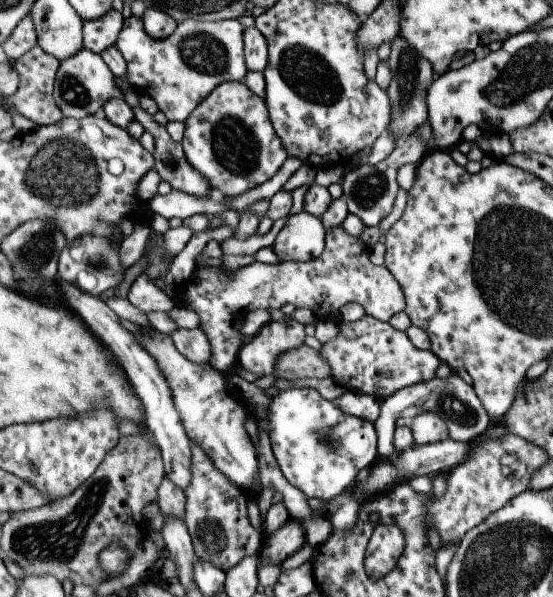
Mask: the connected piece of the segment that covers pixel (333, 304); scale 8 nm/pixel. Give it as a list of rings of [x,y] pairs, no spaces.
[[[333,227],[332,229],[325,231],[325,238],[324,238],[324,247],[321,251],[321,254],[313,260],[304,263],[298,263],[295,261],[283,261],[276,263],[275,265],[268,265],[264,263],[260,263],[257,261],[253,261],[251,264],[242,266],[238,269],[231,269],[229,272],[222,271],[219,267],[197,267],[194,266],[194,278],[191,274],[191,278],[184,282],[182,285],[175,287],[175,296],[171,298],[175,307],[179,306],[178,302],[181,304],[185,304],[187,308],[191,309],[199,319],[199,326],[197,329],[201,329],[201,332],[204,332],[205,338],[207,338],[209,346],[210,346],[210,353],[209,358],[207,359],[207,363],[209,363],[216,371],[219,371],[222,374],[229,375],[235,366],[237,365],[236,356],[238,355],[238,350],[247,342],[249,342],[249,336],[244,337],[241,335],[239,328],[241,328],[241,316],[247,312],[253,312],[253,310],[257,310],[257,308],[263,308],[263,310],[275,310],[281,308],[284,304],[292,304],[294,308],[307,308],[307,310],[311,310],[313,312],[313,306],[317,306],[317,314],[319,316],[326,316],[330,312],[335,312],[338,310],[340,306],[343,304],[347,304],[347,302],[356,302],[363,308],[364,314],[369,315],[381,322],[388,322],[389,318],[393,316],[393,314],[397,314],[400,310],[404,310],[404,296],[402,295],[400,286],[397,284],[396,278],[393,278],[393,275],[384,267],[384,265],[375,266],[369,260],[367,260],[367,254],[365,254],[365,244],[360,239],[360,237],[353,237],[349,235],[344,229],[339,227]]]

